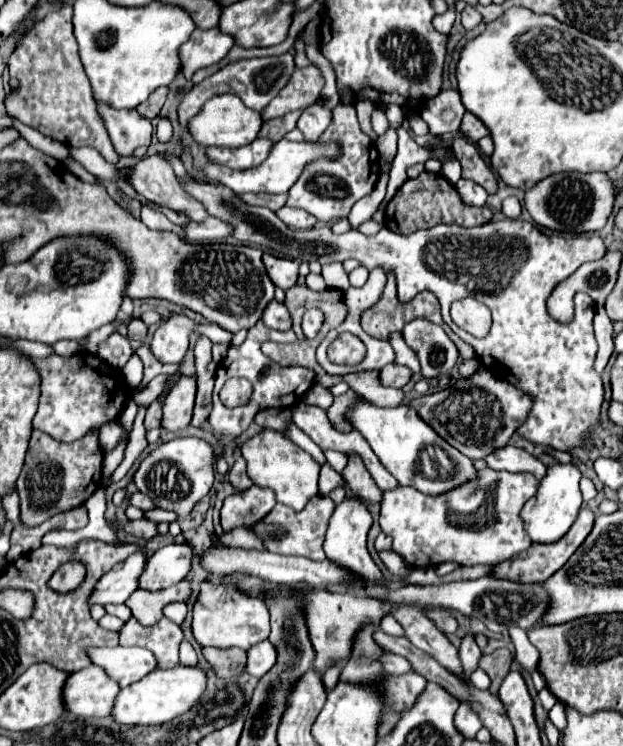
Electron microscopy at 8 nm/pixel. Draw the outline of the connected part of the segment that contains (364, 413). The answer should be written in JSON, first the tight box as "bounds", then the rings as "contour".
{"bounds":[345,399,477,495],"contour":[[[359,399],[347,409],[345,419],[367,439],[379,461],[399,481],[399,485],[415,487],[427,495],[441,495],[469,479],[475,479],[477,469],[471,459],[439,437],[409,405],[377,407],[367,399]]]}

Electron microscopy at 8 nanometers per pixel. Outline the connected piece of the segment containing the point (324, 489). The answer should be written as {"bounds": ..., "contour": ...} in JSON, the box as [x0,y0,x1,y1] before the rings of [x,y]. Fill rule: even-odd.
{"bounds":[319,463,343,495],"contour":[[[325,463],[325,465],[321,467],[321,475],[319,475],[319,491],[321,491],[323,495],[327,495],[331,489],[335,489],[335,487],[341,485],[341,483],[343,483],[343,477],[337,475],[337,473],[333,471],[333,467]]]}

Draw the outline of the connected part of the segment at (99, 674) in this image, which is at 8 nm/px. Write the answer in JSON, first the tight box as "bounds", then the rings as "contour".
{"bounds":[63,665,119,717],"contour":[[[89,665],[77,673],[71,673],[71,677],[67,679],[67,683],[63,687],[65,705],[67,705],[69,713],[73,713],[77,717],[107,717],[107,715],[111,715],[117,693],[119,693],[117,681],[111,681],[111,677],[105,673],[105,669],[101,669],[97,665]]]}

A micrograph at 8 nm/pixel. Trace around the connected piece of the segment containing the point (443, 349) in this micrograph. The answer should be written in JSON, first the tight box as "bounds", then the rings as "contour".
{"bounds":[403,317,459,379],"contour":[[[423,317],[409,321],[403,329],[403,337],[407,345],[419,355],[421,373],[427,379],[451,371],[459,359],[459,351],[447,333]]]}

